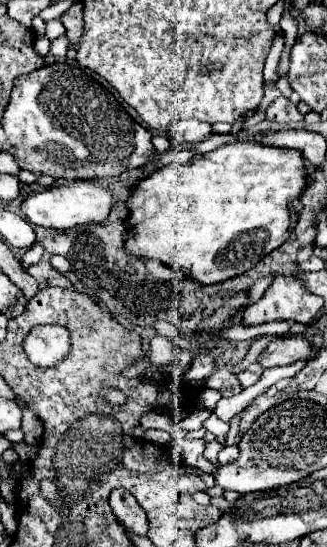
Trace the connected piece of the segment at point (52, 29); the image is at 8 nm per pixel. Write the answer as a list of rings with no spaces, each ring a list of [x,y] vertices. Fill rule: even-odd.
[[[59,18],[46,23],[45,35],[51,40],[55,40],[65,33],[65,28]]]

